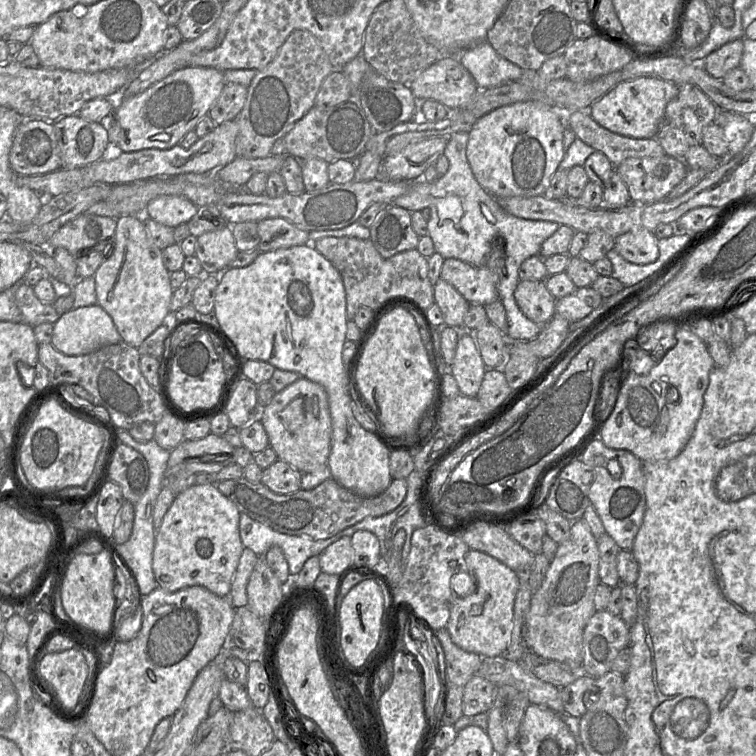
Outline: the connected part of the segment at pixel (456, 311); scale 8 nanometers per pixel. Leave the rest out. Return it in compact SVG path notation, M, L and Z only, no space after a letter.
M439 279L433 285L434 302L439 306L446 326L463 329L470 303L448 282Z

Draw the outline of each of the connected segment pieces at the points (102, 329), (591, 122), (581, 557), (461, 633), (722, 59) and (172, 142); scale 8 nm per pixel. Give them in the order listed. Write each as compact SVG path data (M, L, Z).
M98 304L72 308L53 324L51 344L67 356L122 342L113 320Z
M588 110L560 112L565 126L573 130L576 137L602 152L616 166L630 157L658 157L665 155L655 138L631 138L613 133L601 127Z
M583 518L571 522L569 539L558 544L555 557L550 562L542 585L531 598L526 634L530 651L540 657L569 664L571 667L582 667L583 631L588 620L596 612L593 600L596 586L600 583L598 566L597 539Z
M469 550L464 559L475 591L464 598L455 598L446 629L452 641L464 651L487 657L500 656L507 649L513 630L518 574L496 558L478 550Z
M735 39L713 51L701 64L710 76L722 79L728 71L739 67L743 50L742 39Z
M187 66L172 72L134 97L117 99L105 121L109 143L127 153L174 147L209 113L225 84L223 72L216 68Z

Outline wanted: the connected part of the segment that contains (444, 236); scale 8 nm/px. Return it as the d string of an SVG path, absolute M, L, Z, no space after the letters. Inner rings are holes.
M467 132L450 135L443 152L449 161L446 174L433 183L422 181L421 176L409 180L409 190L393 200L392 204L409 212L429 208L428 236L436 253L444 259L455 258L475 267L487 267L497 274L499 299L505 308L508 323L506 339L510 342L529 341L538 336L543 325L528 319L515 301L514 291L520 281L518 271L527 258L539 255L543 242L557 231L560 224L523 219L506 212L475 179L466 157L468 139Z

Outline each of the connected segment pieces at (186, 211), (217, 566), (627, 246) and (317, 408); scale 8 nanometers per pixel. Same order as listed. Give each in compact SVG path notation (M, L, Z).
M160 196L152 200L144 212L146 218L176 228L188 223L197 213L198 206L180 196Z
M193 485L177 495L156 533L152 569L158 587L176 592L202 586L228 597L244 550L239 533L240 512L216 485Z
M631 229L615 238L614 249L634 264L649 264L659 256L658 238L647 229Z
M300 377L297 381L275 393L267 406L259 411L261 423L269 438L269 446L283 460L302 474L327 466L332 424L328 397L320 384Z

